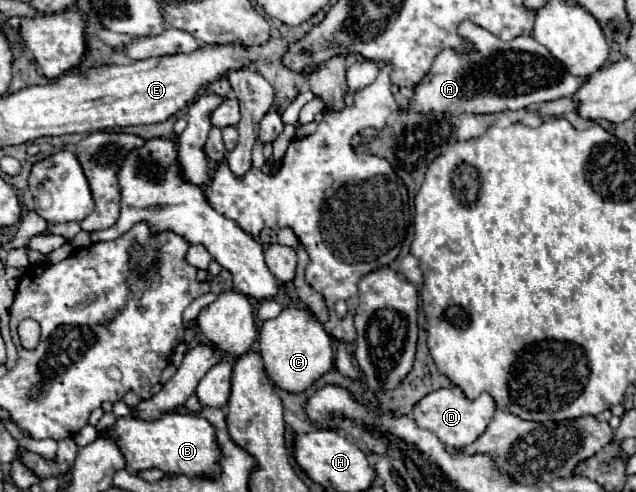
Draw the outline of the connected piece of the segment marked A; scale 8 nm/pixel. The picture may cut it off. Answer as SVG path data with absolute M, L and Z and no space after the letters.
M463 21L459 25L459 35L475 41L475 53L471 53L471 57L459 57L459 53L439 53L421 85L415 87L415 97L411 99L409 109L419 109L419 113L439 111L451 115L499 113L505 109L515 111L571 97L585 83L585 77L571 75L563 63L557 61L531 35L501 41L471 21Z

